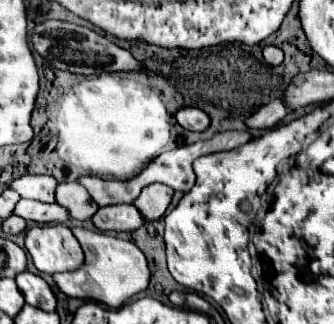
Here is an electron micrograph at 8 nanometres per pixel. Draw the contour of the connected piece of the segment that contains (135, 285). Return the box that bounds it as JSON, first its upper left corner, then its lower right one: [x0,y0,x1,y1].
[53,228,149,308]

